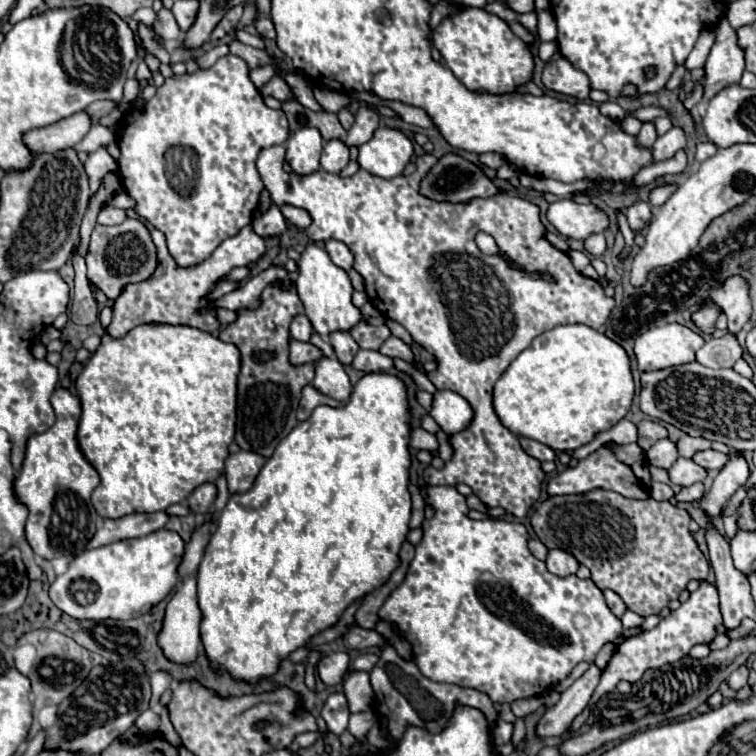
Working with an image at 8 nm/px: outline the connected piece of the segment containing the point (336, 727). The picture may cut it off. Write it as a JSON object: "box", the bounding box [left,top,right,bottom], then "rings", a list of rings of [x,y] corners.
{"box":[321,691,349,735],"rings":[[[335,691],[329,695],[329,699],[323,705],[321,711],[327,729],[335,735],[341,735],[347,729],[347,717],[349,717],[349,709],[347,709],[347,697],[343,691]]]}

